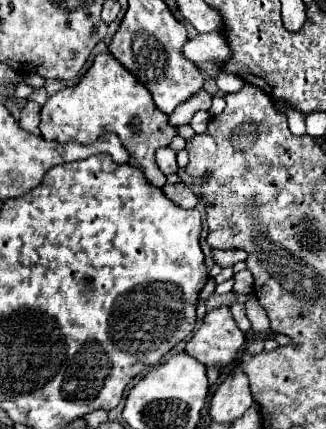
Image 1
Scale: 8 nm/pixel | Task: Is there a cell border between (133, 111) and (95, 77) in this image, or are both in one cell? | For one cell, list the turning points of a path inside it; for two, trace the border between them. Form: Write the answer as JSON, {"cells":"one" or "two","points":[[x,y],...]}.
{"cells":"one","points":[[105,92]]}

